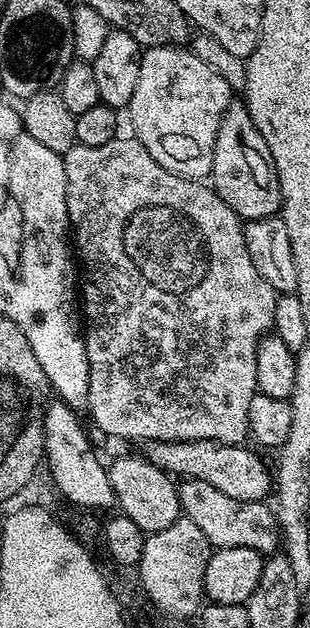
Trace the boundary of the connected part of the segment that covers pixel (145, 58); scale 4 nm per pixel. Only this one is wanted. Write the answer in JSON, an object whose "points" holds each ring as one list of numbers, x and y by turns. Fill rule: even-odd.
{"points":[[165,44,159,48,147,48,142,54,140,75,136,77,136,91,128,105,133,135,146,147,148,154,152,154,152,158,156,158,156,162,160,162,160,166,169,172,187,176,190,180,202,180,209,177,212,170,216,130,231,99,228,82,207,62,202,62,189,47]]}

